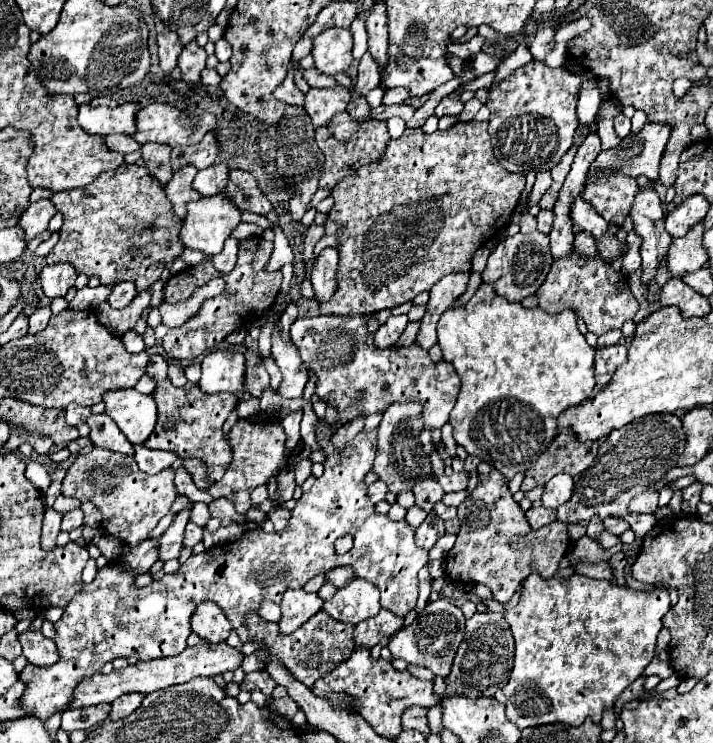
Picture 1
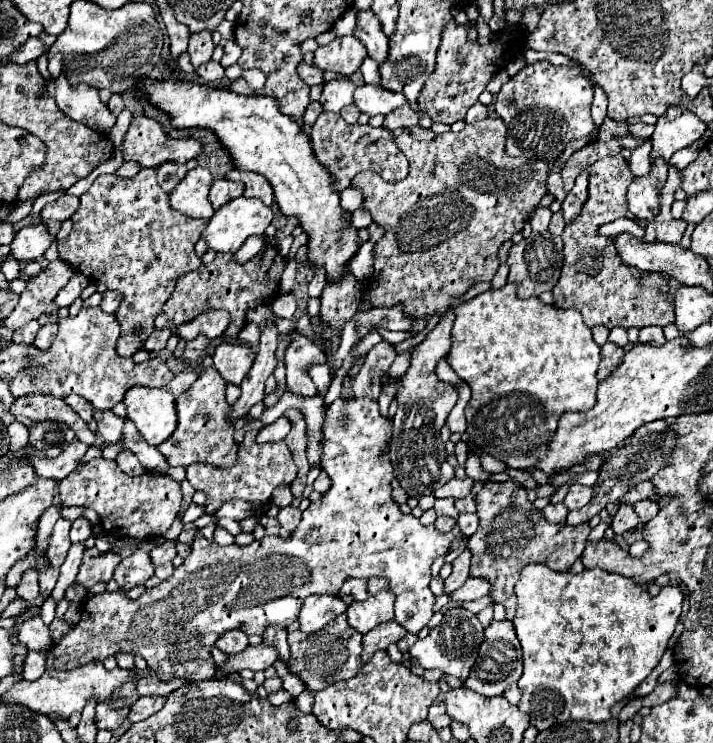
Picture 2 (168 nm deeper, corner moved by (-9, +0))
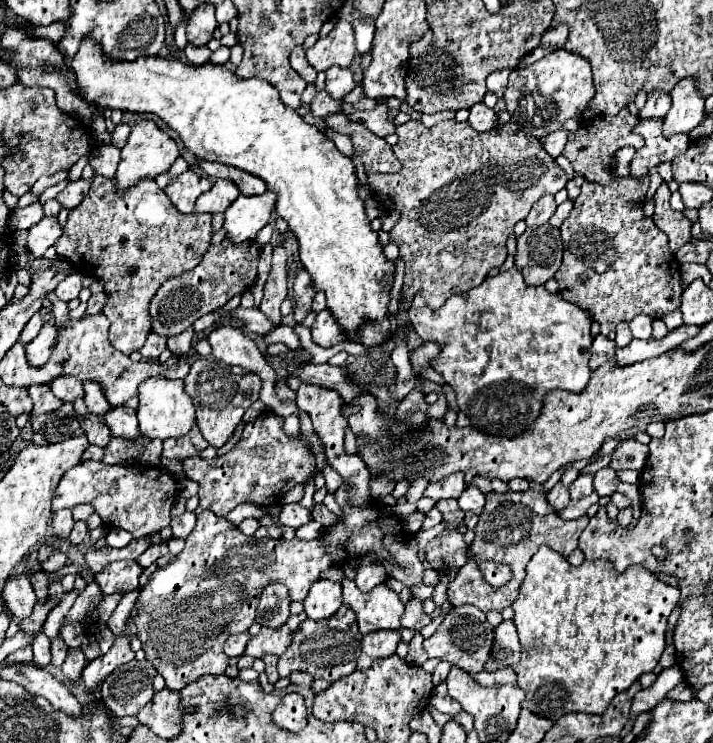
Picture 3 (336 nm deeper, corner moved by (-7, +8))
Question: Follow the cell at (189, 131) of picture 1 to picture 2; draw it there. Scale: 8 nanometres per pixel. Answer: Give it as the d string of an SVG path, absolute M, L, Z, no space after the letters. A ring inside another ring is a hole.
M134 117L132 125L126 133L126 139L122 143L122 157L124 161L134 161L138 167L158 167L166 161L174 161L174 163L186 163L190 159L194 159L200 153L200 143L194 139L170 139L164 135L160 123L156 119L148 119L148 117Z

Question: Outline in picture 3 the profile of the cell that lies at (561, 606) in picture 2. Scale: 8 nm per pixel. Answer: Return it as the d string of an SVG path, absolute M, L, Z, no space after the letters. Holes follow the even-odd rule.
M542 545L530 559L528 567L526 567L526 579L522 581L520 589L518 589L518 599L512 603L512 609L514 609L514 623L516 623L516 629L518 629L518 635L520 635L520 643L522 646L522 659L518 663L518 667L514 667L516 675L518 675L518 685L520 689L524 689L526 693L526 699L522 701L522 707L524 709L530 709L532 713L540 715L540 717L546 717L546 719L552 719L556 721L558 717L566 715L566 713L572 713L572 711L578 711L578 713L594 713L594 715L602 715L606 711L606 707L610 705L610 701L614 699L616 693L628 689L634 681L640 679L640 675L644 673L650 673L654 671L654 667L658 665L658 659L662 655L662 649L664 649L664 633L668 629L668 617L670 613L674 611L674 607L678 605L678 599L680 599L680 591L678 587L672 587L664 581L660 581L654 573L638 567L638 565L632 565L628 567L626 571L618 573L614 571L614 567L610 565L610 561L606 559L596 559L596 561L584 561L582 565L578 567L572 567L564 555L552 551L550 547Z

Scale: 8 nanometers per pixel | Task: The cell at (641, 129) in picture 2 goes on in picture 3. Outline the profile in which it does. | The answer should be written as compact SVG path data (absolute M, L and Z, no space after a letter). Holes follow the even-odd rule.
M652 93L644 109L638 113L640 119L662 119L670 109L670 95L668 93Z

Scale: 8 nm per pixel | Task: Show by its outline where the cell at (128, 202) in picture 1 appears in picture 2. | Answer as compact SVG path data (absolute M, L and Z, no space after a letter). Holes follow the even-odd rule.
M142 169L132 179L120 179L116 175L100 175L94 181L94 185L80 197L80 209L72 215L72 223L74 225L72 225L70 235L58 241L60 259L72 265L76 271L80 271L90 281L102 281L108 289L122 293L122 303L114 313L122 327L116 351L122 357L132 357L154 331L154 319L158 317L164 301L170 297L176 285L176 279L202 265L200 257L194 251L194 245L200 239L200 233L204 225L208 225L208 221L190 219L174 211L170 207L168 193L164 193L160 185L156 183L156 171ZM140 329L144 333L142 339L134 337L134 333Z

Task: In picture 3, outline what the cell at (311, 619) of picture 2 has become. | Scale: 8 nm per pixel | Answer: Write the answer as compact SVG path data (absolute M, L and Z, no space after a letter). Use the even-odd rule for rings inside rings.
M322 579L310 587L310 593L304 599L304 613L312 621L330 617L342 605L342 585Z

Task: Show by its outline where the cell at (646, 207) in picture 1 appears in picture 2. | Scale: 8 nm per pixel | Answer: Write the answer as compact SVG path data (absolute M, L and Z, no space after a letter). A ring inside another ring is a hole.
M654 161L648 177L636 177L628 187L628 205L630 211L640 219L654 219L660 213L658 189L666 179L668 163Z

